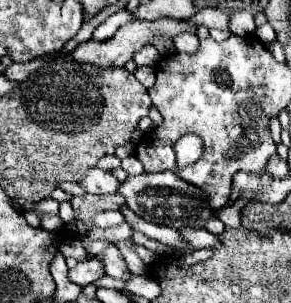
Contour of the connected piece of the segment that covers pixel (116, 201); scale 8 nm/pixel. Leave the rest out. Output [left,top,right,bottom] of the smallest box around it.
[69,193,125,225]

